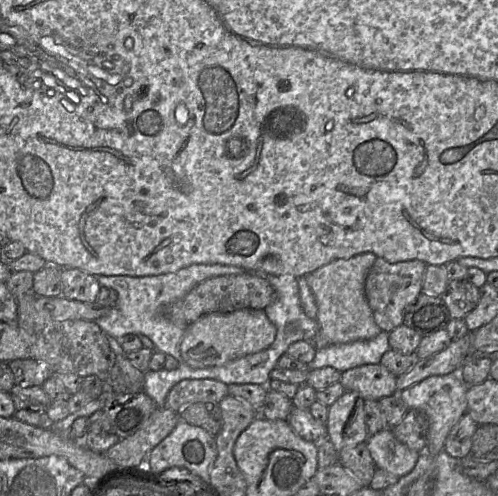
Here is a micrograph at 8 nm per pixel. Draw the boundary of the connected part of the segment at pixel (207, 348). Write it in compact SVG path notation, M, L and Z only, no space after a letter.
M241 309L230 313L208 313L187 326L180 343L182 360L193 369L224 365L237 358L267 349L277 329L264 310Z

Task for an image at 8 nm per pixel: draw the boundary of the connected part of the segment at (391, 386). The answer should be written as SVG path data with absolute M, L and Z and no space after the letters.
M368 364L341 373L341 384L349 392L356 392L364 400L377 400L396 392L397 376L384 366Z

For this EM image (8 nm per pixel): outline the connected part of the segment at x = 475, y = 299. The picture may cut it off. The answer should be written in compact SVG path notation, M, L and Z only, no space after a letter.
M466 280L449 281L448 288L441 297L452 318L465 319L480 301L479 288Z

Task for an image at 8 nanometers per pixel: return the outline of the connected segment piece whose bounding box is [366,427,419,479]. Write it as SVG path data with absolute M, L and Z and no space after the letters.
M387 427L369 436L366 444L376 467L388 471L399 479L414 469L419 453L398 441L392 429Z

